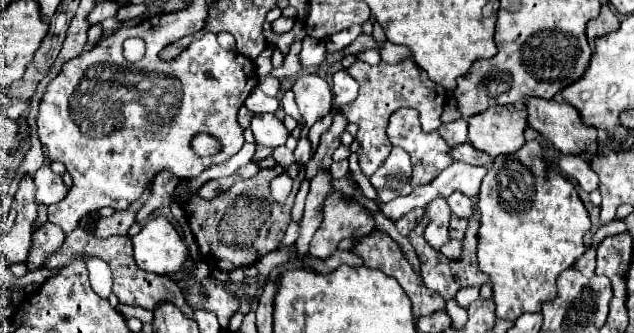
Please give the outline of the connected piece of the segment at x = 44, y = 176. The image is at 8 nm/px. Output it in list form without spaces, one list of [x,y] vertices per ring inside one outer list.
[[[47,165],[41,167],[35,175],[33,175],[33,183],[37,187],[35,191],[35,199],[37,203],[43,205],[51,205],[61,201],[67,195],[67,189],[63,185],[63,179],[59,175],[55,175]]]

